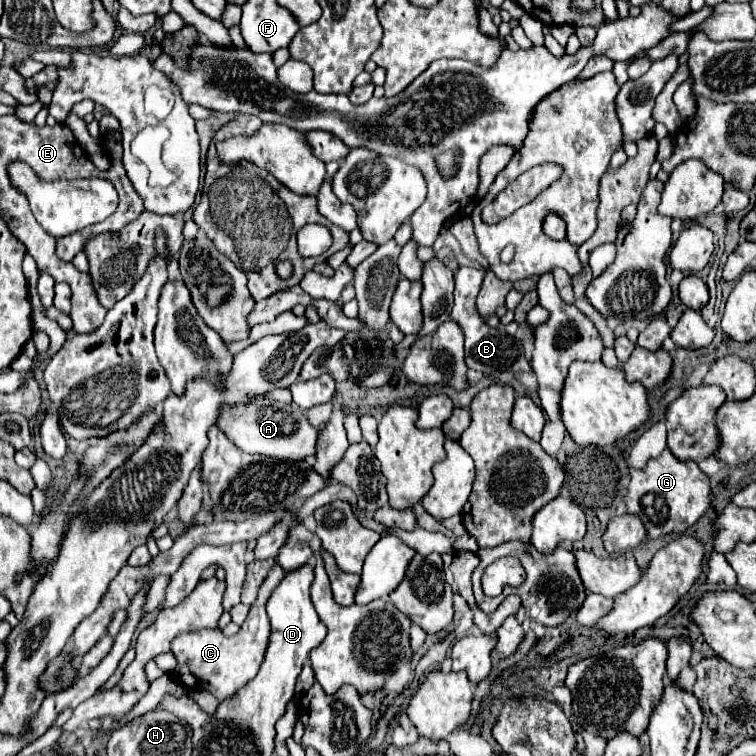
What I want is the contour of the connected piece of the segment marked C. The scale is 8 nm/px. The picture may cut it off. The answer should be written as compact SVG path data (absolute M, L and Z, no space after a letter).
M274 565L264 583L258 589L258 597L250 607L250 613L246 621L242 623L240 631L234 637L224 637L220 629L204 629L200 633L182 633L182 637L176 637L172 643L172 653L178 659L176 667L176 677L190 689L202 689L210 691L216 699L226 701L232 699L248 681L252 681L258 673L258 667L264 659L264 653L268 649L268 639L270 639L270 621L266 613L266 601L276 589L276 585L284 579L284 569L280 565Z

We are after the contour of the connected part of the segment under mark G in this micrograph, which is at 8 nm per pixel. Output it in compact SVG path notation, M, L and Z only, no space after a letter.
M668 449L660 457L650 459L646 469L642 469L642 471L630 469L630 477L632 477L632 481L630 481L628 495L624 497L624 501L626 501L628 513L638 515L642 519L650 539L660 539L670 533L684 533L710 509L710 479L706 477L706 473L702 473L694 461L688 461L688 463L678 461Z

